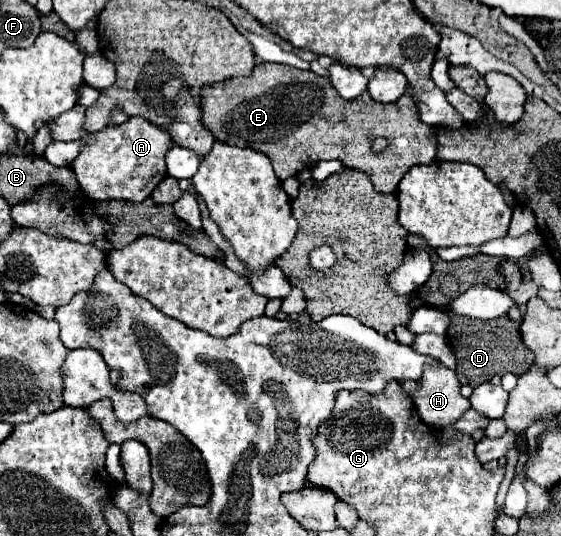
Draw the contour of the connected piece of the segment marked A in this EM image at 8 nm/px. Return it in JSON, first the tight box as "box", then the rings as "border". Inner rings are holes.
{"box":[49,105,173,203],"border":[[[75,105],[71,111],[59,115],[59,119],[49,123],[55,141],[87,141],[87,147],[83,147],[83,151],[71,165],[81,189],[97,201],[121,199],[141,203],[143,199],[147,199],[153,189],[167,177],[165,155],[173,147],[169,131],[153,125],[145,117],[131,117],[127,123],[123,123],[123,127],[107,127],[97,133],[85,133],[83,119],[83,107]]]}

